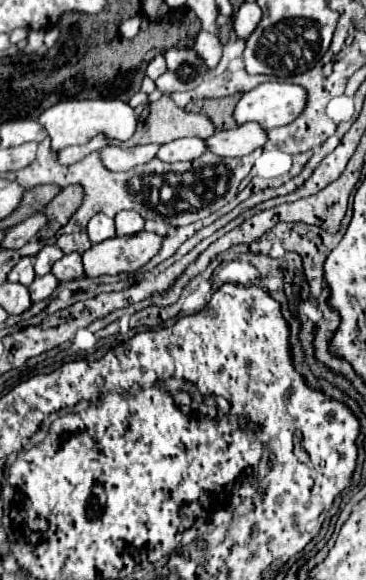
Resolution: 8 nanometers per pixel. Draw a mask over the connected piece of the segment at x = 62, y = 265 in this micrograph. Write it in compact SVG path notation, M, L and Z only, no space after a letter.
M73 252L73 254L63 256L61 260L57 260L53 264L51 272L57 276L59 282L71 282L77 278L83 278L85 270L83 270L83 262L81 262L81 254Z

